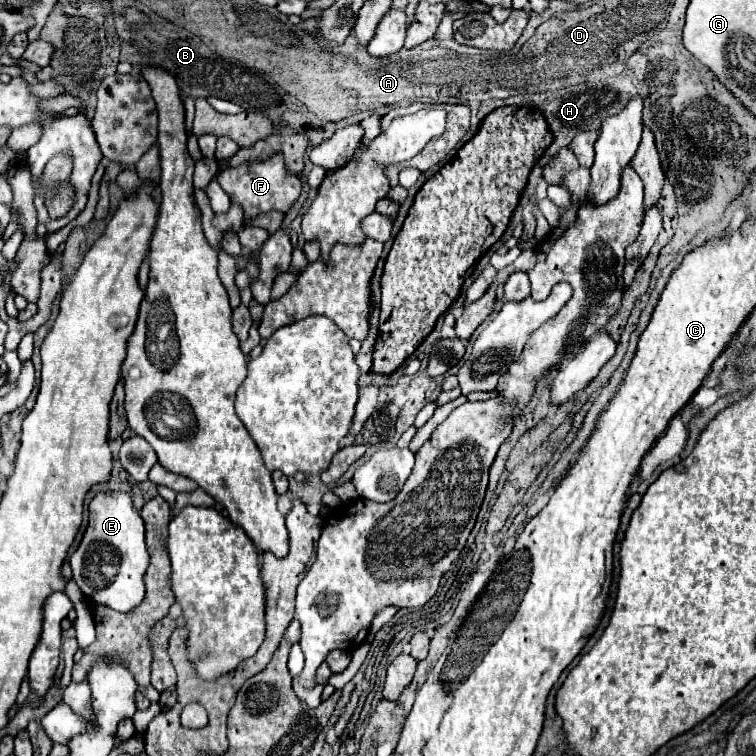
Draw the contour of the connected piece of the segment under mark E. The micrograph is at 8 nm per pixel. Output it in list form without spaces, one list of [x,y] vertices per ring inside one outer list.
[[[126,490],[98,492],[88,506],[88,526],[80,546],[70,556],[72,576],[82,594],[98,604],[108,604],[118,612],[128,612],[144,598],[144,572],[148,568],[148,550],[144,544],[144,522],[132,506]]]

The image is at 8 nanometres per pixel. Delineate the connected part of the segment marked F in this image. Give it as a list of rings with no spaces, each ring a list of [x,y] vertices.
[[[272,156],[266,162],[258,162],[250,166],[230,168],[226,172],[220,172],[216,180],[228,192],[232,202],[238,202],[244,208],[244,220],[248,216],[256,216],[260,212],[270,212],[270,210],[288,212],[294,200],[300,196],[300,178],[288,176],[282,156]]]

